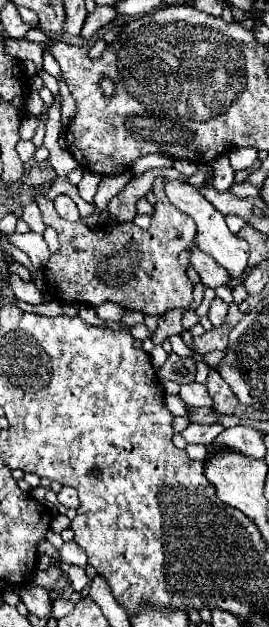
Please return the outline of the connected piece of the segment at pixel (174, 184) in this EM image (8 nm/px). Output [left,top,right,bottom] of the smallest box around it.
[166,181,248,277]

